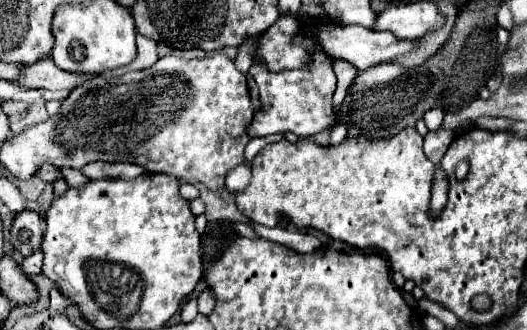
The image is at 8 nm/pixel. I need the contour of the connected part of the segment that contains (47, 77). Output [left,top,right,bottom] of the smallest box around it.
[17,57,89,91]

